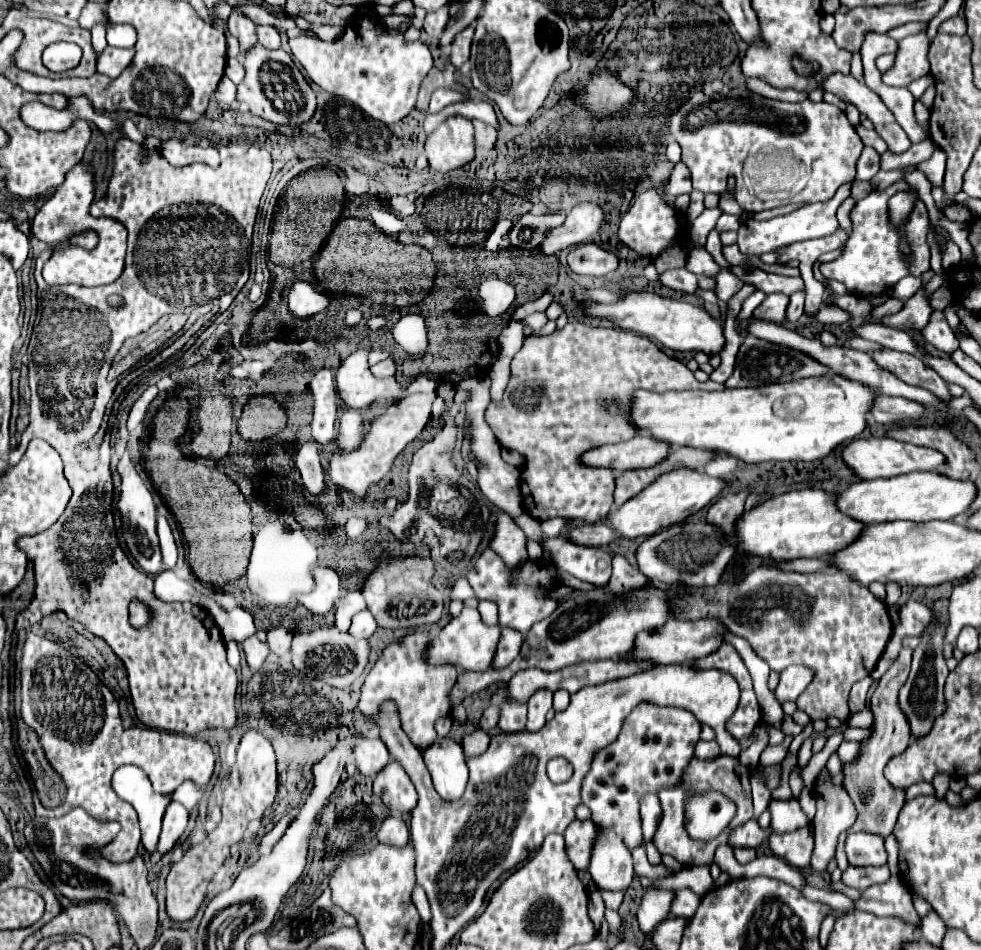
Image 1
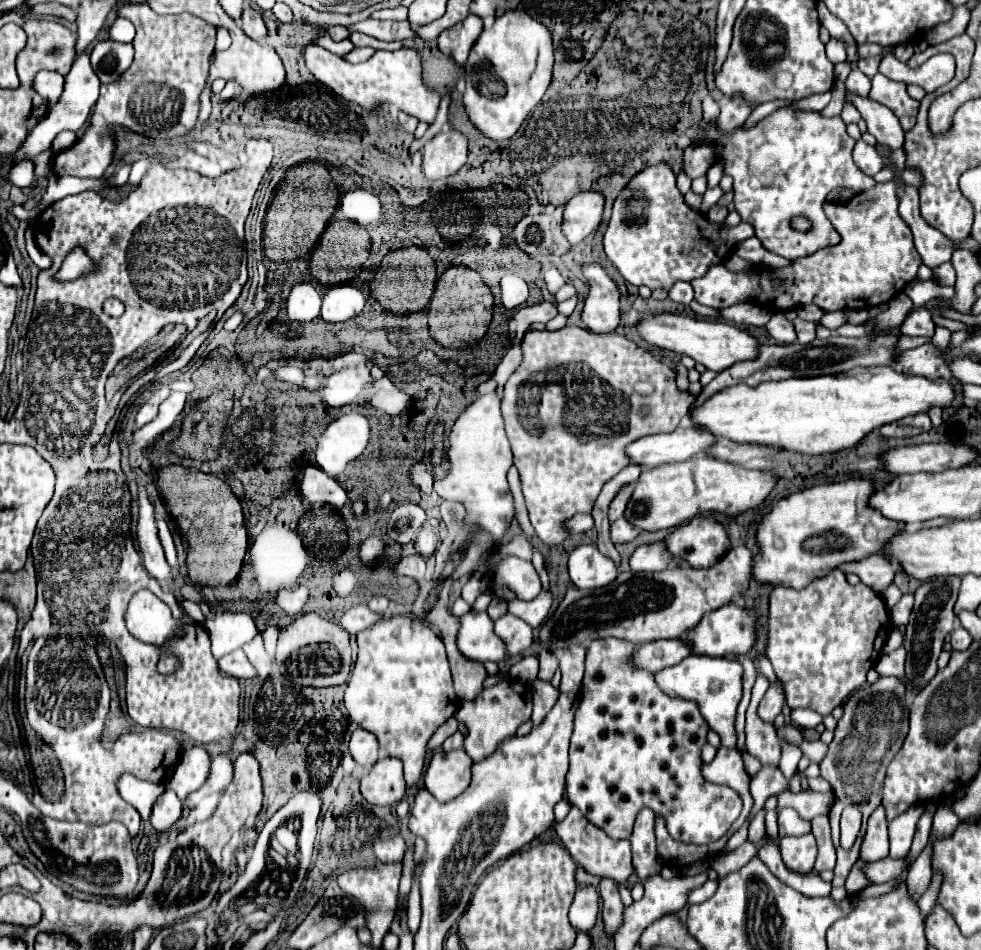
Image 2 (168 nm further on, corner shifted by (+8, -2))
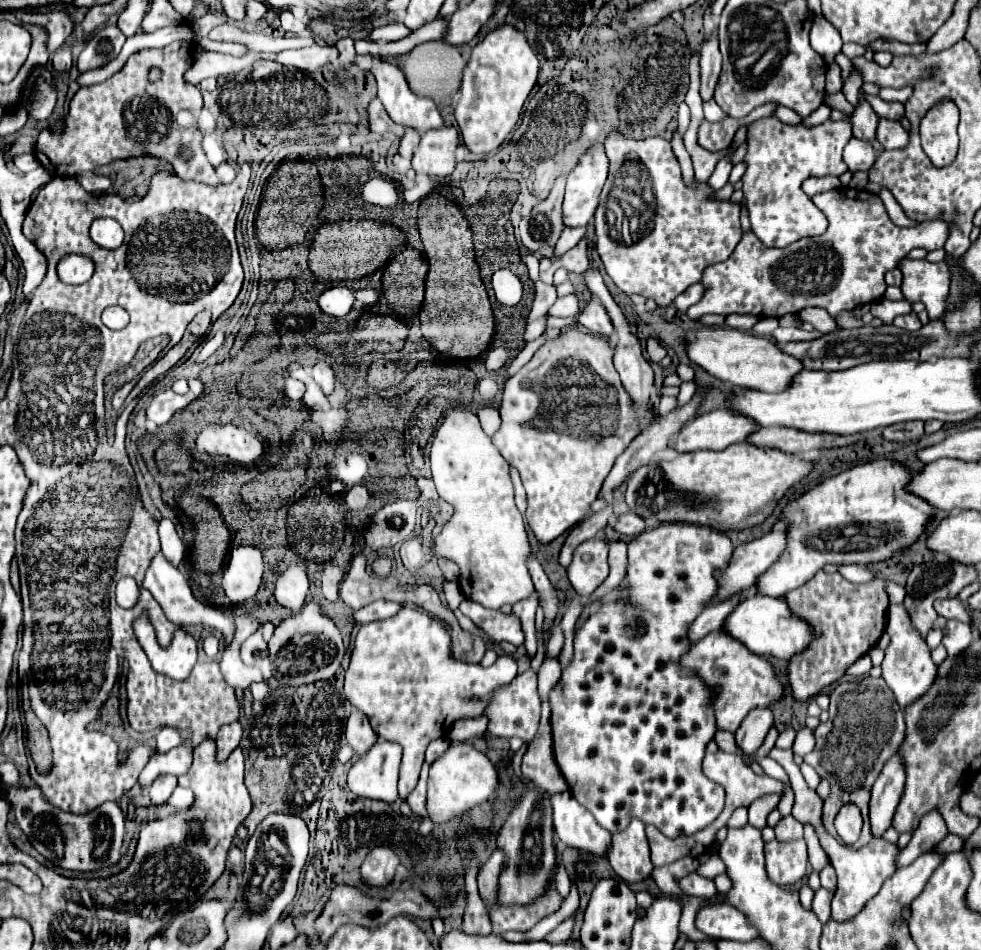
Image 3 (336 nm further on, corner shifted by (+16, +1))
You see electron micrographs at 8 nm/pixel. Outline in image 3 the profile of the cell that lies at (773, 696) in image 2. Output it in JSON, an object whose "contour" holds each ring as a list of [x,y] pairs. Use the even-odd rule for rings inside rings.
{"contour":[[[752,710],[752,714],[748,714],[748,718],[744,718],[744,722],[740,724],[740,728],[734,734],[738,750],[744,756],[754,754],[762,746],[772,724],[774,724],[774,718],[772,718],[770,710]]]}

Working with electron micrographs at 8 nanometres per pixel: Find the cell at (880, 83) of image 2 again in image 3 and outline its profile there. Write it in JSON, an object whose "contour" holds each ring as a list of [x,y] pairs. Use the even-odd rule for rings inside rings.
{"contour":[[[866,96],[868,102],[872,102],[872,108],[880,118],[888,120],[900,120],[904,116],[904,104],[900,102],[884,102],[880,96]]]}

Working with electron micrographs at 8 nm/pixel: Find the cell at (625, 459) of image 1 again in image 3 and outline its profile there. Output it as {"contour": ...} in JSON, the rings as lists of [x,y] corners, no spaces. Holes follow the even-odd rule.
{"contour":[[[718,408],[714,412],[702,414],[688,422],[674,444],[678,452],[694,452],[694,450],[724,450],[730,444],[744,442],[758,424],[738,414],[732,408]]]}

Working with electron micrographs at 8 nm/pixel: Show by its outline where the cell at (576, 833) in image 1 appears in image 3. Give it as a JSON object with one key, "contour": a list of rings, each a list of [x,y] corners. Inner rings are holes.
{"contour":[[[570,790],[552,794],[552,808],[554,808],[554,830],[558,838],[572,846],[582,848],[592,854],[606,854],[610,832],[604,830],[584,806],[576,802]]]}

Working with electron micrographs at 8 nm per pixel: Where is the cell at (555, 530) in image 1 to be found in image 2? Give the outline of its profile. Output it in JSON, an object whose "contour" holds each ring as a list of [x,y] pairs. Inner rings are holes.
{"contour":[[[584,513],[574,515],[574,517],[570,517],[570,519],[564,521],[564,529],[568,531],[568,535],[584,533],[584,531],[588,531],[588,529],[592,529],[592,527],[594,527],[594,519],[592,519],[590,515],[584,515]]]}

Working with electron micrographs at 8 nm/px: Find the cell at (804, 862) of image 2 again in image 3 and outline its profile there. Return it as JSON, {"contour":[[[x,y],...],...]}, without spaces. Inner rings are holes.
{"contour":[[[768,842],[764,846],[766,874],[778,886],[790,886],[800,882],[808,872],[806,842]]]}

